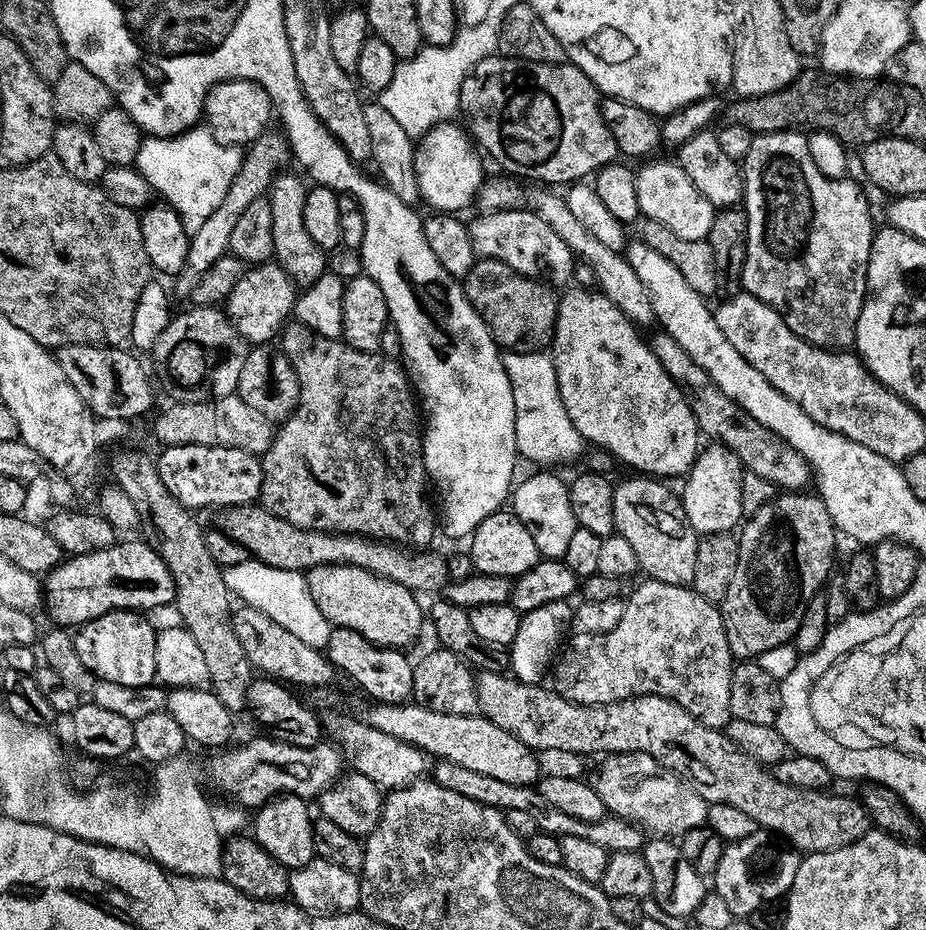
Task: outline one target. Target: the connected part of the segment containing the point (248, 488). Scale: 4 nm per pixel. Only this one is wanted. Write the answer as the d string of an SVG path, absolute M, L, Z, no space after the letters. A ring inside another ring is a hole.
M177 444L175 447L171 449L172 452L172 460L176 463L176 472L180 475L180 489L177 487L175 489L175 496L177 499L181 501L183 506L189 510L201 510L200 508L204 508L207 504L216 504L219 500L224 500L223 502L235 502L237 504L251 504L253 501L257 499L256 496L260 492L260 487L264 484L264 472L260 469L260 464L255 455L250 452L243 452L242 450L238 450L237 448L219 448L218 446L198 446L197 444Z

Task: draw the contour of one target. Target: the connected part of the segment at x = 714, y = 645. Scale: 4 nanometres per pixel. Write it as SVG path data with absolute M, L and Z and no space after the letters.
M651 578L645 581L645 584L635 585L635 595L627 601L622 622L618 622L614 630L593 636L576 634L567 641L554 664L555 691L579 704L609 704L612 700L629 700L631 696L665 696L677 704L682 700L682 690L704 690L704 682L710 680L718 682L720 720L727 725L734 716L734 657L728 641L726 616L724 620L723 614L715 608L717 605L688 584L671 584Z

